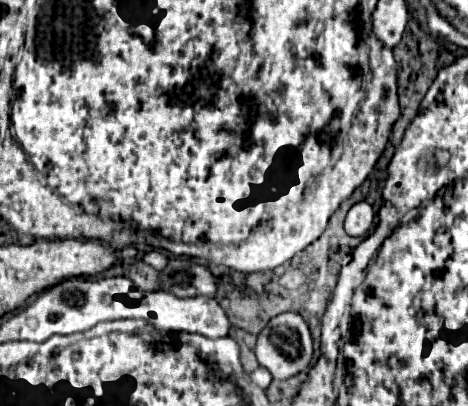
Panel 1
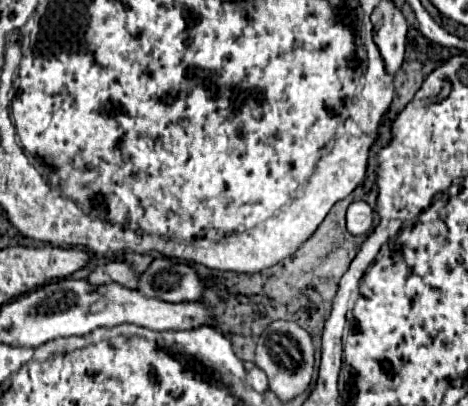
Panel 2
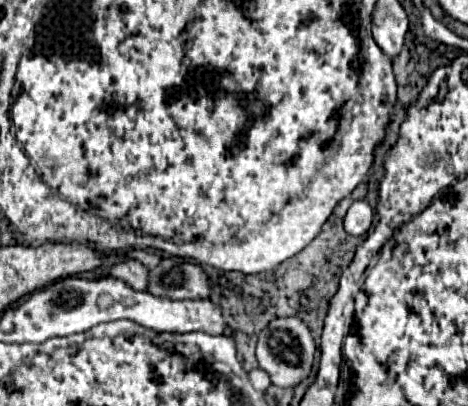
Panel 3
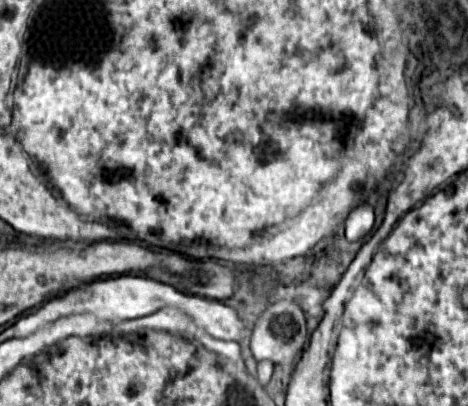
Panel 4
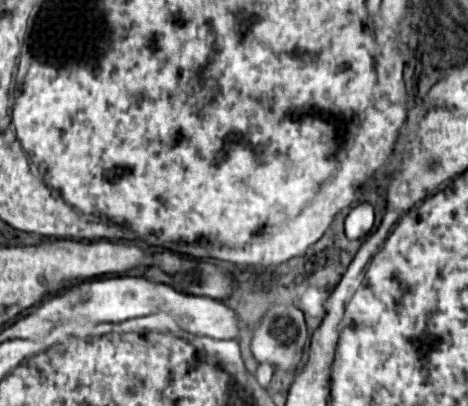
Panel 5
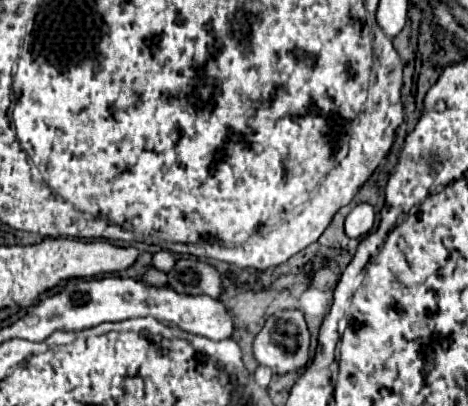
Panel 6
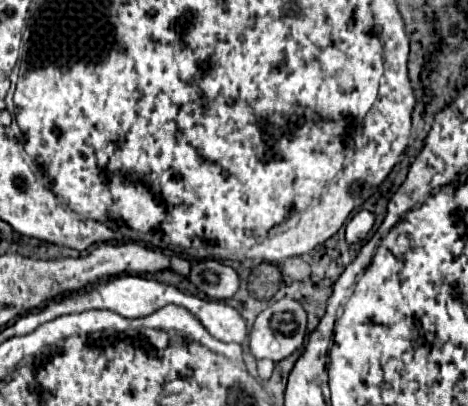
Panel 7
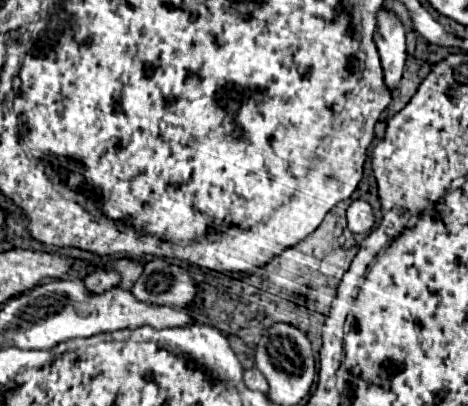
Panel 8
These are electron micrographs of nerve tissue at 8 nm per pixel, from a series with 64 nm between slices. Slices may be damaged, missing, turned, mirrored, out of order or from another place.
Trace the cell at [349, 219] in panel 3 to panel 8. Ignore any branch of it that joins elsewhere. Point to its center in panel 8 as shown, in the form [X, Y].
[360, 216]

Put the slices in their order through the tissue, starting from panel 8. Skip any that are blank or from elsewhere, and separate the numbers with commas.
8, 2, 3, 1, 6, 5, 4, 7

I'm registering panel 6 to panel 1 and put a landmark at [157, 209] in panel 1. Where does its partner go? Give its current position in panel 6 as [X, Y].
[157, 209]

